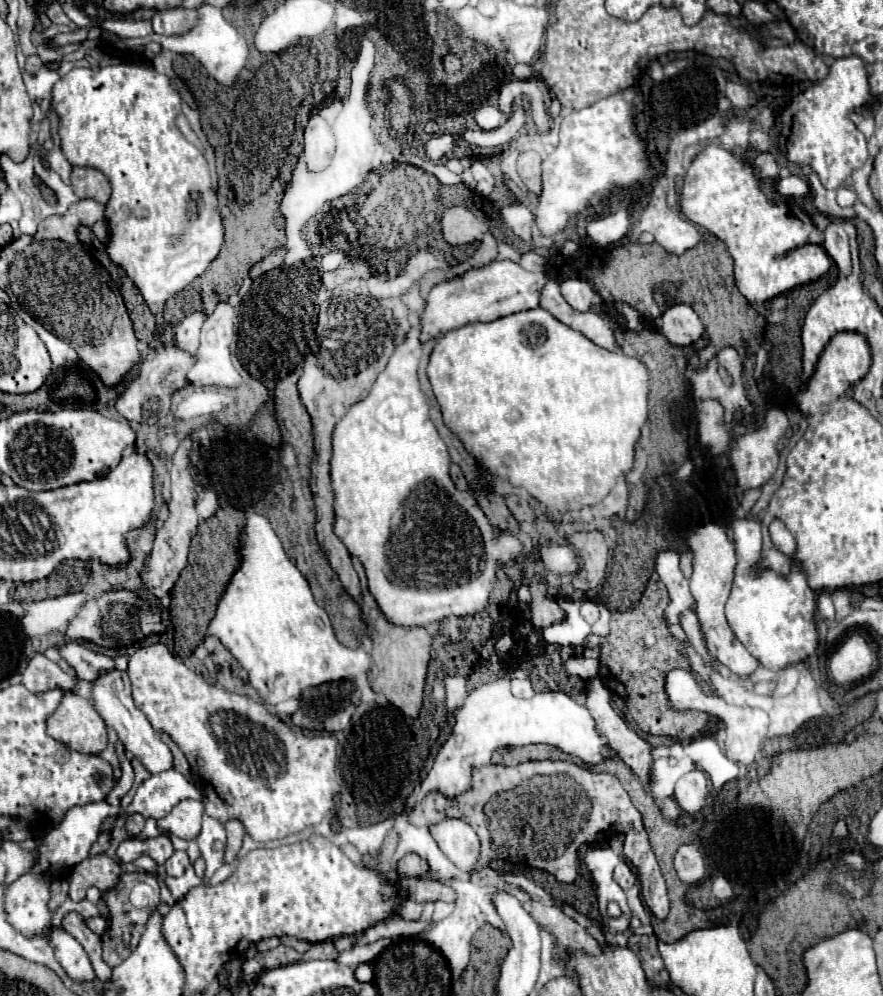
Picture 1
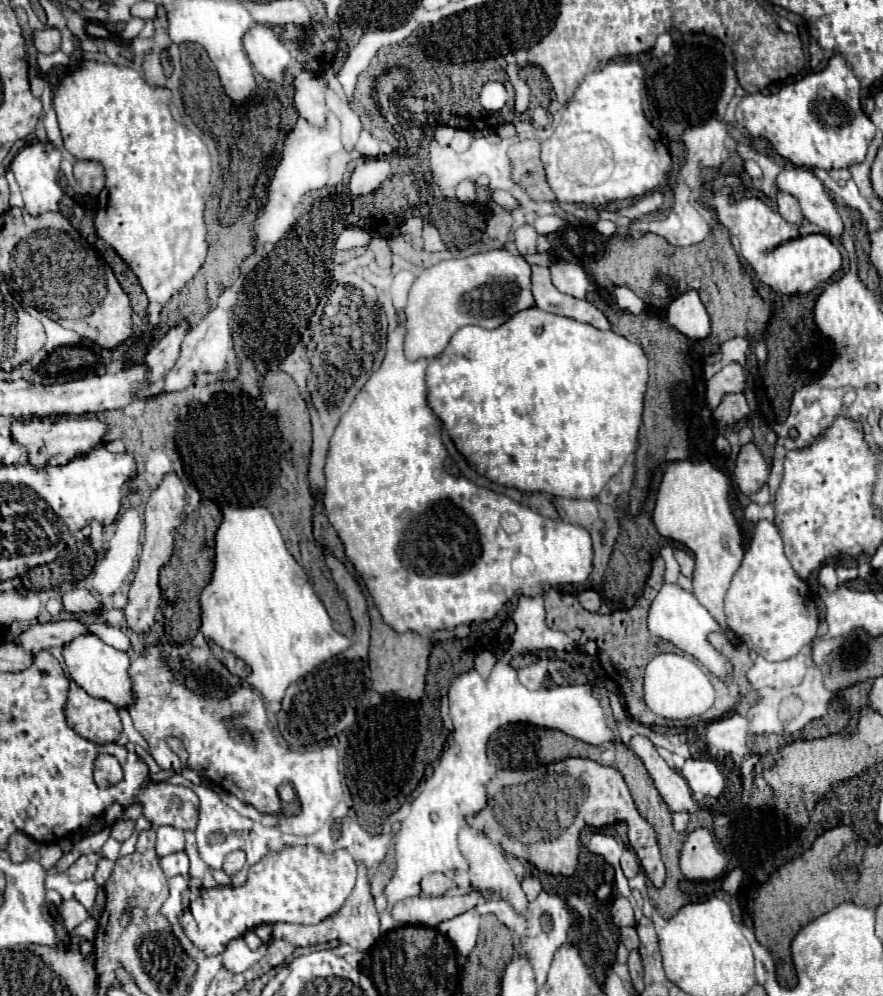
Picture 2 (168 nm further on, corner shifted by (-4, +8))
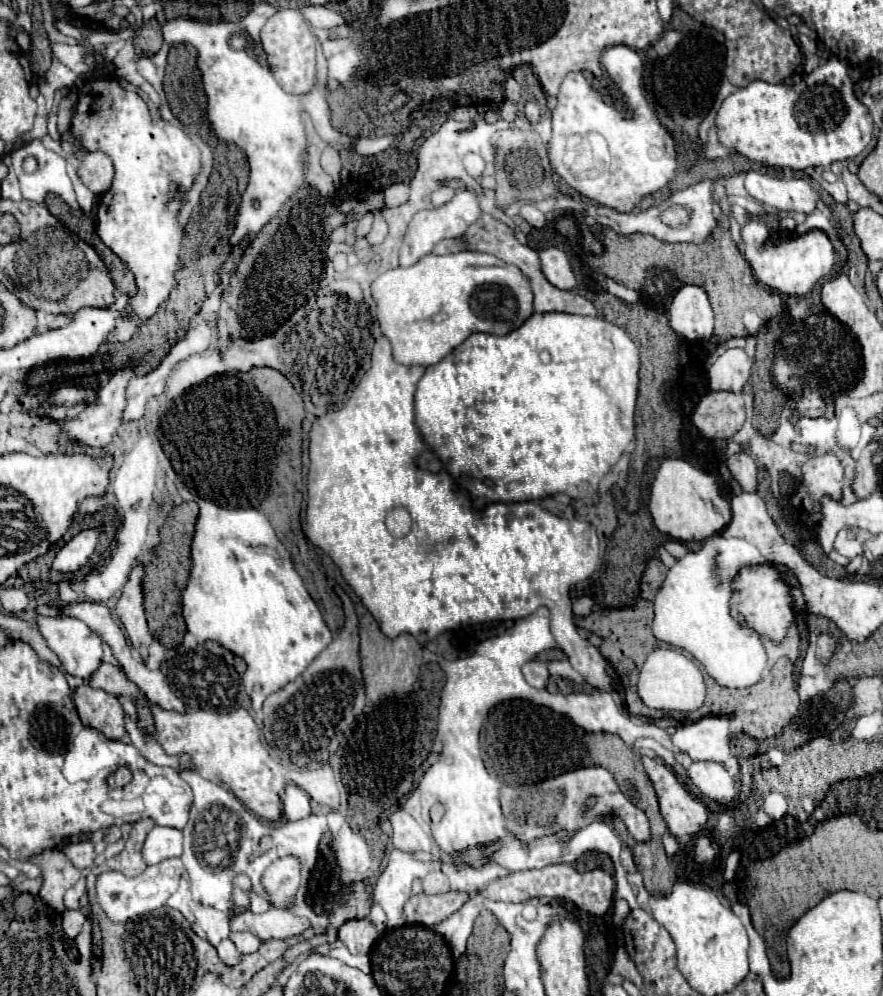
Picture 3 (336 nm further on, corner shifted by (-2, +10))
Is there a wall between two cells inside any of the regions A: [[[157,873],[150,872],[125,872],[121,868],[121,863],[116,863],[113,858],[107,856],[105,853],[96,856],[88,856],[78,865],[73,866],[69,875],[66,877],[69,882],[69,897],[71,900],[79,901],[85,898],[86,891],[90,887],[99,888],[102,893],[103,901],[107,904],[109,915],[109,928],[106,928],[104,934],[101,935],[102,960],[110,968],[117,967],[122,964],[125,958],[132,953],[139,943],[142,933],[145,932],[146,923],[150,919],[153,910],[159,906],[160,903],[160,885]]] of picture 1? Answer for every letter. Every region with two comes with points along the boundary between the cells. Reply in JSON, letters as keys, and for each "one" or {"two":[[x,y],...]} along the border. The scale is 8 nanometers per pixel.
{"A":{"two":[[122,870],[116,883],[103,892]]}}

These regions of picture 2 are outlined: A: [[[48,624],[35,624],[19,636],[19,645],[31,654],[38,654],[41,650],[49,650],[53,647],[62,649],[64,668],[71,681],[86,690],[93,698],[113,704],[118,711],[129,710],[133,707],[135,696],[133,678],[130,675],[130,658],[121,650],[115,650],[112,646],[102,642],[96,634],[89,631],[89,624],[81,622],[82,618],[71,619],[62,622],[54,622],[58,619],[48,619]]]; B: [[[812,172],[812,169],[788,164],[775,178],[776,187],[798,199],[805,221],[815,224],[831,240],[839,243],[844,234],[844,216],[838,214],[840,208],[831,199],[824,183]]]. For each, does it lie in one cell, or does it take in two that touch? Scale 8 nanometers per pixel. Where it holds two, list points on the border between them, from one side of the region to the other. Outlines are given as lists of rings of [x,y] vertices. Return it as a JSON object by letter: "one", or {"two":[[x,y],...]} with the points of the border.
{"A":{"two":[[90,632],[78,635],[62,649]]},"B":"one"}

